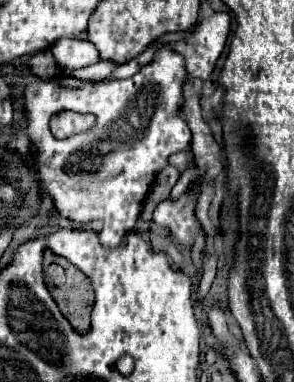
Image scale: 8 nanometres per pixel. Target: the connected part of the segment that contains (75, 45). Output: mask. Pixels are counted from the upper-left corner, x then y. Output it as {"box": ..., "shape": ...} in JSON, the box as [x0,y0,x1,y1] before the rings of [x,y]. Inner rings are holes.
{"box":[52,38,98,70],"shape":[[[60,38],[52,46],[52,54],[62,70],[84,68],[98,62],[98,50],[88,40],[78,38]]]}

